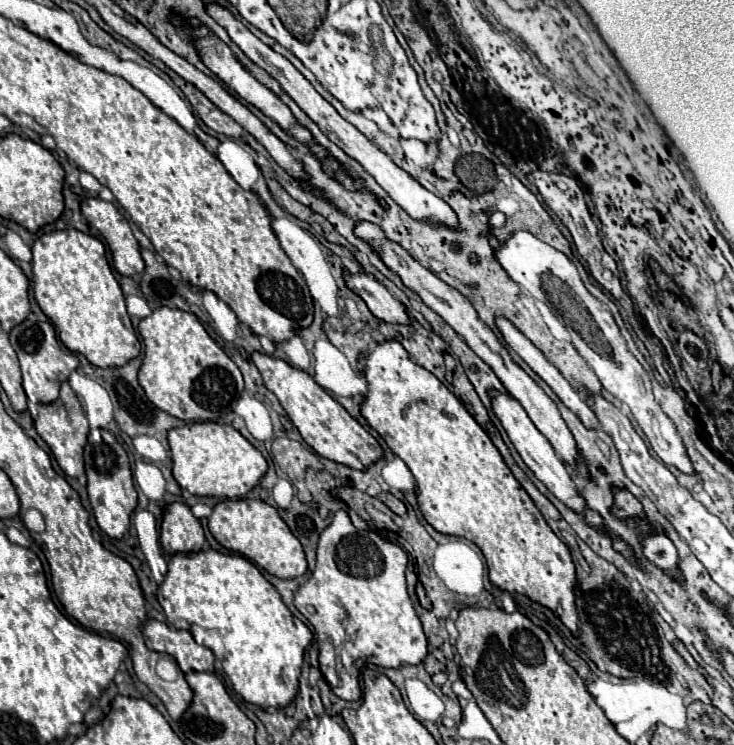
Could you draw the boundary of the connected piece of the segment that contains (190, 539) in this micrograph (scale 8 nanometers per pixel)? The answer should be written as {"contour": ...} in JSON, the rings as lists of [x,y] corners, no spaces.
{"contour":[[[174,502],[168,506],[160,526],[160,544],[168,556],[202,550],[204,530],[184,502]]]}

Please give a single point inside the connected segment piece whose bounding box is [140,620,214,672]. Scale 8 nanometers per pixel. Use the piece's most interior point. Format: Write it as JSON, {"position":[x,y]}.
{"position":[158,636]}

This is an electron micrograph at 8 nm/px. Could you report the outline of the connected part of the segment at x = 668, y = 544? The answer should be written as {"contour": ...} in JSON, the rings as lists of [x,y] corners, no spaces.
{"contour":[[[658,530],[652,532],[648,538],[644,538],[642,544],[644,544],[644,554],[660,568],[674,568],[674,564],[678,564],[674,544],[662,532]]]}

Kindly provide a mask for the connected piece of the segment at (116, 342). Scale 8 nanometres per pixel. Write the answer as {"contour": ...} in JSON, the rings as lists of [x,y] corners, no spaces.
{"contour":[[[52,230],[36,238],[36,242],[32,244],[32,254],[34,254],[32,258],[34,300],[38,302],[40,310],[50,318],[50,322],[56,326],[60,340],[70,352],[84,354],[90,364],[100,368],[124,366],[128,360],[140,354],[140,342],[126,312],[124,294],[108,266],[106,248],[98,238],[88,236],[80,230]]]}

